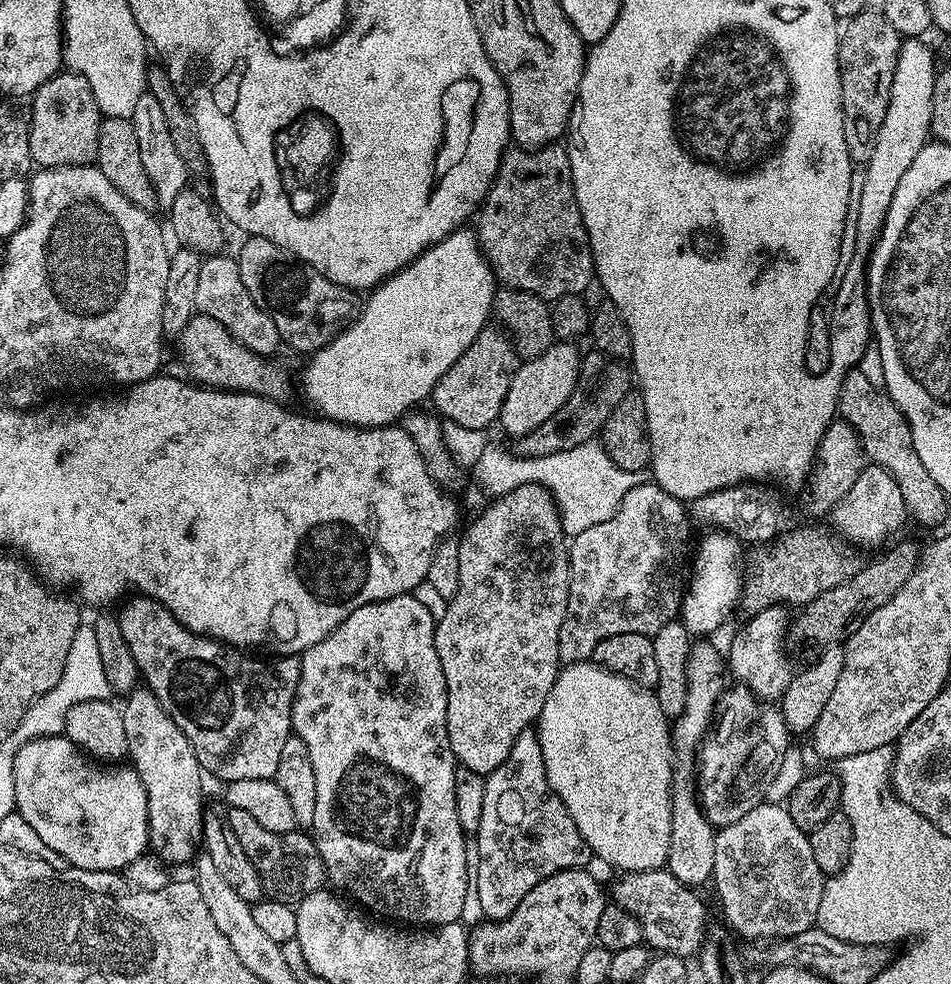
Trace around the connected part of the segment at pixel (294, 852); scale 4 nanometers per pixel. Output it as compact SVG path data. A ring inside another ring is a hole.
M229 807L224 815L248 860L261 876L264 893L269 899L295 905L325 887L324 863L307 831L297 830L286 834L270 832L241 808Z

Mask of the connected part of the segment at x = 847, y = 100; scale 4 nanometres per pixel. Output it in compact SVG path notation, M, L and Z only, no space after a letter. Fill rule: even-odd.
M879 10L859 12L840 28L838 70L842 90L842 138L846 140L853 165L867 164L870 154L874 154L878 130L886 118L886 106L890 106L890 86L894 86L894 66L898 66L901 43L898 30L886 22Z

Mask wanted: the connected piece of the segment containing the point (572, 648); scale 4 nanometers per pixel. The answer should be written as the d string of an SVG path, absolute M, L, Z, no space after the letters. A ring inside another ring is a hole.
M637 482L629 492L622 498L622 502L614 510L614 514L610 518L606 518L606 522L598 522L598 526L590 526L590 530L582 530L582 534L571 537L568 546L568 561L570 562L570 594L568 595L568 601L566 602L566 618L562 622L562 630L558 630L558 654L560 655L561 665L567 666L569 664L579 664L587 661L594 654L594 646L598 646L598 642L604 641L605 638L614 638L614 634L646 634L647 636L656 636L658 630L662 630L662 626L666 626L672 620L677 619L680 615L680 606L684 599L686 591L686 560L684 564L684 555L689 555L690 544L688 548L688 524L690 525L690 512L686 507L685 501L674 498L670 494L666 494L666 490L662 490L655 482Z

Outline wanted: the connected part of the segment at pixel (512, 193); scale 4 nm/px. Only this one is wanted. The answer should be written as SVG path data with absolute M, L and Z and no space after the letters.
M557 142L531 150L513 147L505 151L498 174L479 205L474 220L476 243L497 281L506 288L526 290L526 294L534 294L545 302L587 293L587 288L594 284L592 243L588 241L588 231L578 210L568 148L562 145Z

